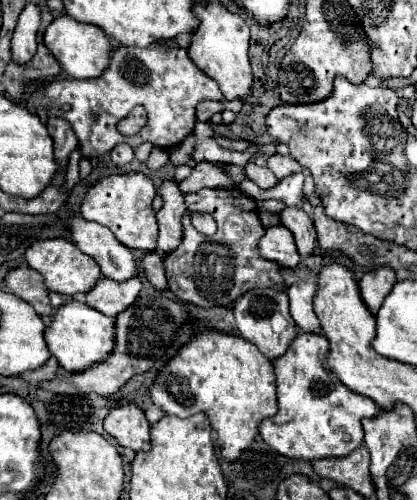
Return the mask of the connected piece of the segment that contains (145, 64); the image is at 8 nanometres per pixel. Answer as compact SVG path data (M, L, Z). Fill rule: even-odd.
M162 42L152 46L114 46L110 52L110 64L98 78L58 78L36 88L26 108L36 114L40 108L52 116L66 118L78 136L78 150L86 158L108 154L114 146L126 142L132 148L142 142L150 142L160 148L178 146L196 124L196 104L204 98L220 100L222 92L218 84L198 70L186 54L186 48L168 48ZM70 104L70 112L62 112L62 106ZM134 106L144 106L148 114L146 128L136 136L122 136L116 130L120 118L124 118Z

